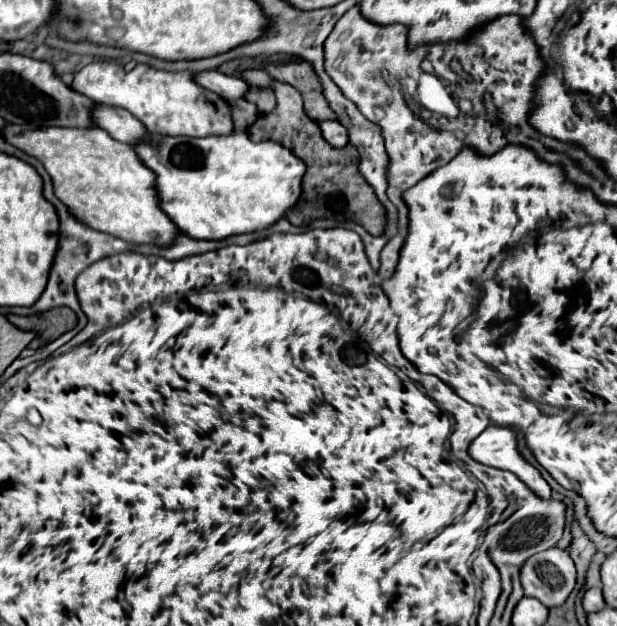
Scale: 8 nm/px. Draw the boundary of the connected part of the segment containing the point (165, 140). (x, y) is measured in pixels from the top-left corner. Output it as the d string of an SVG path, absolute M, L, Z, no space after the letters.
M245 99L232 101L232 114L235 129L233 135L227 137L155 137L143 145L137 145L135 151L143 157L143 163L149 169L155 169L159 177L159 199L163 211L183 229L185 235L197 239L221 241L233 235L263 231L275 225L279 219L291 211L303 193L303 173L307 171L305 163L295 157L289 149L279 143L253 143L247 134L247 128L252 125L257 116L256 106Z

